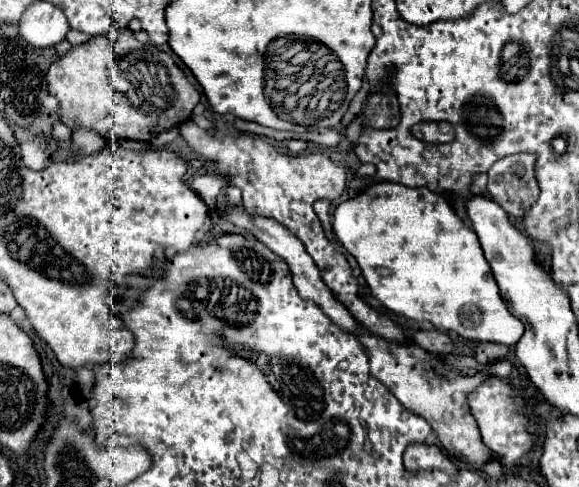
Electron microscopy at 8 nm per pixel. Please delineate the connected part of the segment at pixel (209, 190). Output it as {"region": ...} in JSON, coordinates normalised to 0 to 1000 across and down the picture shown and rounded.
{"region":[[[340,359],[333,368],[333,388],[344,396],[344,405],[351,405],[351,413],[361,425],[371,425],[375,417],[375,400],[396,380],[392,363],[378,363],[378,359]]]}

